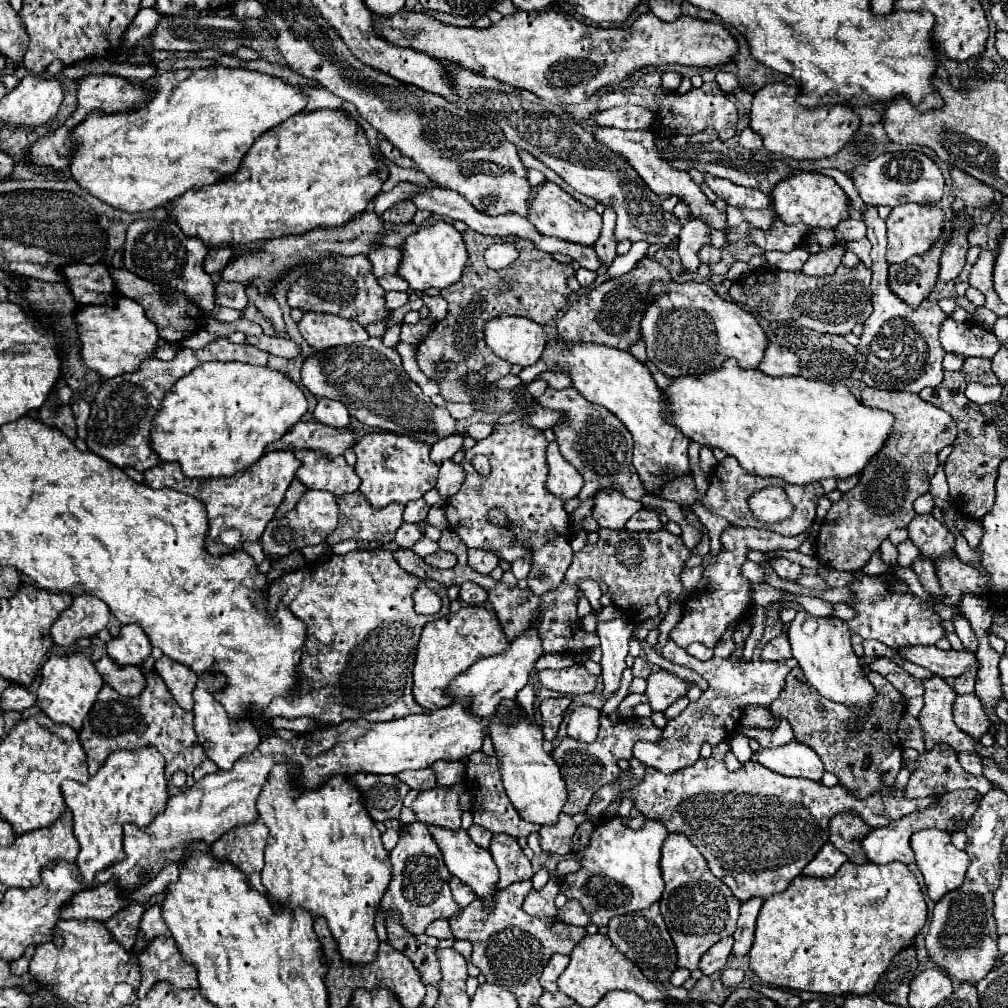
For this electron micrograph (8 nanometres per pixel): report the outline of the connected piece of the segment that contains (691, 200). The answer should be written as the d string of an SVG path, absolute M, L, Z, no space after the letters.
M594 127L594 137L608 145L612 151L616 153L624 153L624 157L628 157L628 163L640 173L640 177L644 179L644 183L658 195L676 195L682 203L688 205L690 209L690 219L700 219L704 223L708 223L712 229L720 229L724 231L728 227L726 223L726 213L718 211L712 201L702 193L702 189L690 179L688 171L678 171L674 167L668 165L666 159L660 157L656 145L654 145L654 133L650 131L622 131L622 129L608 129L608 127Z

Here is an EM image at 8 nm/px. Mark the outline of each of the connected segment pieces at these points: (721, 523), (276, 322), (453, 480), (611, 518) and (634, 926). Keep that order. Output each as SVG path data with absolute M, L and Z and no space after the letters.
M692 505L692 511L700 517L702 525L708 529L708 535L710 535L710 561L716 559L716 555L720 553L720 535L730 527L728 521L724 521L722 517L716 517L716 515L710 515L702 505Z
M246 285L244 289L246 289L246 295L248 295L248 299L252 301L252 305L256 305L256 307L262 311L262 315L264 315L266 319L270 319L270 323L274 325L274 329L276 329L278 333L286 335L282 311L280 311L278 303L274 301L274 297L270 297L270 295L264 295L264 297L262 297L260 291L258 291L254 285Z
M450 459L438 461L436 465L438 465L438 469L440 469L436 489L438 489L440 497L442 497L444 501L448 501L448 497L452 497L452 495L458 493L460 485L462 485L462 481L464 481L464 469L462 469L462 465L452 463Z
M602 489L596 495L596 505L592 511L592 517L598 521L600 527L608 527L608 529L616 529L622 531L626 529L626 521L640 511L644 505L640 501L632 501L628 497L624 497L618 491L612 489Z
M654 903L642 911L634 911L628 915L614 917L608 925L608 937L620 949L620 953L624 953L630 961L634 961L640 967L640 971L650 981L658 979L658 981L666 983L668 977L672 975L672 971L676 969L674 941L666 929L666 923L664 923L660 911L658 911L658 903Z

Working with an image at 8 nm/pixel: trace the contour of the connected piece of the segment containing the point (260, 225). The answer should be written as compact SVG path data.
M320 109L298 113L266 131L250 147L236 175L230 175L206 189L190 189L172 201L170 215L184 233L200 237L210 247L248 247L268 239L304 235L320 227L342 227L366 211L368 203L382 191L386 179L388 167L374 157L364 129L342 109Z

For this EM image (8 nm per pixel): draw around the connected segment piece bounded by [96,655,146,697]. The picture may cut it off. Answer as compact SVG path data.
M106 655L96 663L98 673L104 677L104 683L112 685L122 697L136 697L144 691L146 687L146 677L140 671L140 667L130 667L126 665L124 669L120 669L120 665L116 665L112 659L108 659Z

